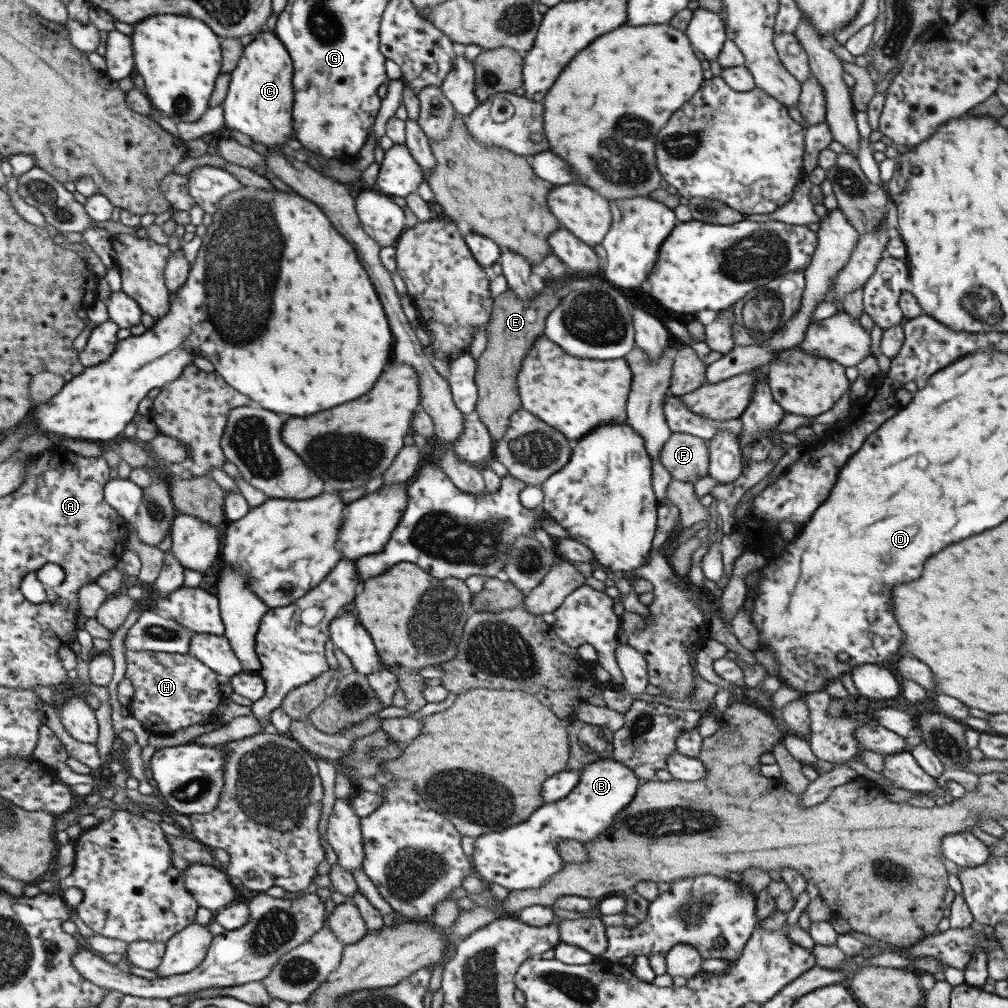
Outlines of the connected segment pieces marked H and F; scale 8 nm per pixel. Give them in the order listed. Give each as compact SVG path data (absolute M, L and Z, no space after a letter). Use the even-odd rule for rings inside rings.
M126 650L124 653L126 669L124 673L124 677L127 680L130 680L132 687L134 688L130 703L127 705L129 709L129 714L135 719L139 721L139 724L147 730L150 734L172 734L176 730L180 728L185 728L187 726L191 726L192 724L197 724L204 720L205 722L215 721L214 708L222 701L223 697L221 696L221 692L218 689L218 683L215 681L215 675L210 668L207 668L202 662L194 659L188 652L185 654L173 654L168 652L149 652L145 650L133 652L132 650Z
M672 433L658 454L658 461L673 480L695 483L707 474L708 440L686 433Z

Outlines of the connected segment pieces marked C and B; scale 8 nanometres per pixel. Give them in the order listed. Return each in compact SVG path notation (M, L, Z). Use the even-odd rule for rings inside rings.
M265 29L258 32L242 48L239 60L228 76L225 99L221 103L224 126L264 146L286 146L287 138L293 136L292 60L276 34Z
M604 755L597 756L595 761L587 763L579 771L579 782L575 783L575 788L561 801L542 803L541 807L535 809L531 817L524 822L496 833L482 834L474 839L473 853L469 860L476 876L481 878L484 883L492 882L508 891L540 887L552 874L562 869L563 861L559 859L557 849L555 849L561 840L575 840L584 845L585 842L595 840L599 833L611 828L615 814L623 810L636 794L637 775L622 762L617 762Z

